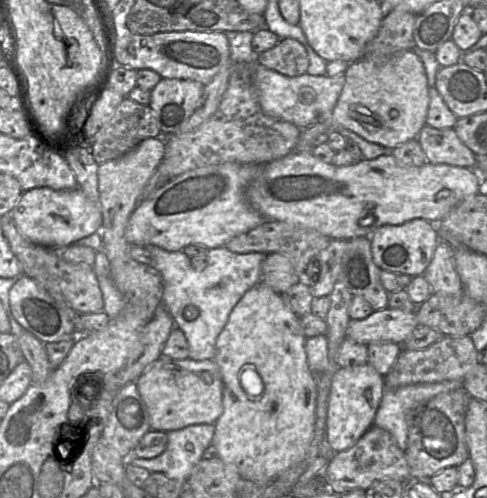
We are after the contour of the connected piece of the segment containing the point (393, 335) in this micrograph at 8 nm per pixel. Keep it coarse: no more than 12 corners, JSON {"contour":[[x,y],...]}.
{"contour":[[385,308],[351,319],[346,337],[403,345],[416,311]]}

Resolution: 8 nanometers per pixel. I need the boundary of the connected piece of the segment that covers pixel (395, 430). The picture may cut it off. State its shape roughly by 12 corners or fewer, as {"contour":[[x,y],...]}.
{"contour":[[463,380],[385,388],[373,425],[405,451],[410,412]]}

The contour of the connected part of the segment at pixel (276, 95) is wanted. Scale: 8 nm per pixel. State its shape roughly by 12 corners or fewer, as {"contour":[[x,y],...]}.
{"contour":[[257,62],[252,85],[266,115],[303,130],[326,125],[353,140],[364,160],[390,152],[332,113],[345,85],[306,73],[289,77]]}

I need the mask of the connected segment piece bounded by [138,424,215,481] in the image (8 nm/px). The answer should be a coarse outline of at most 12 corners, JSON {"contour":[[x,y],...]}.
{"contour":[[215,424],[167,432],[159,456],[138,467],[185,481],[212,444]]}

